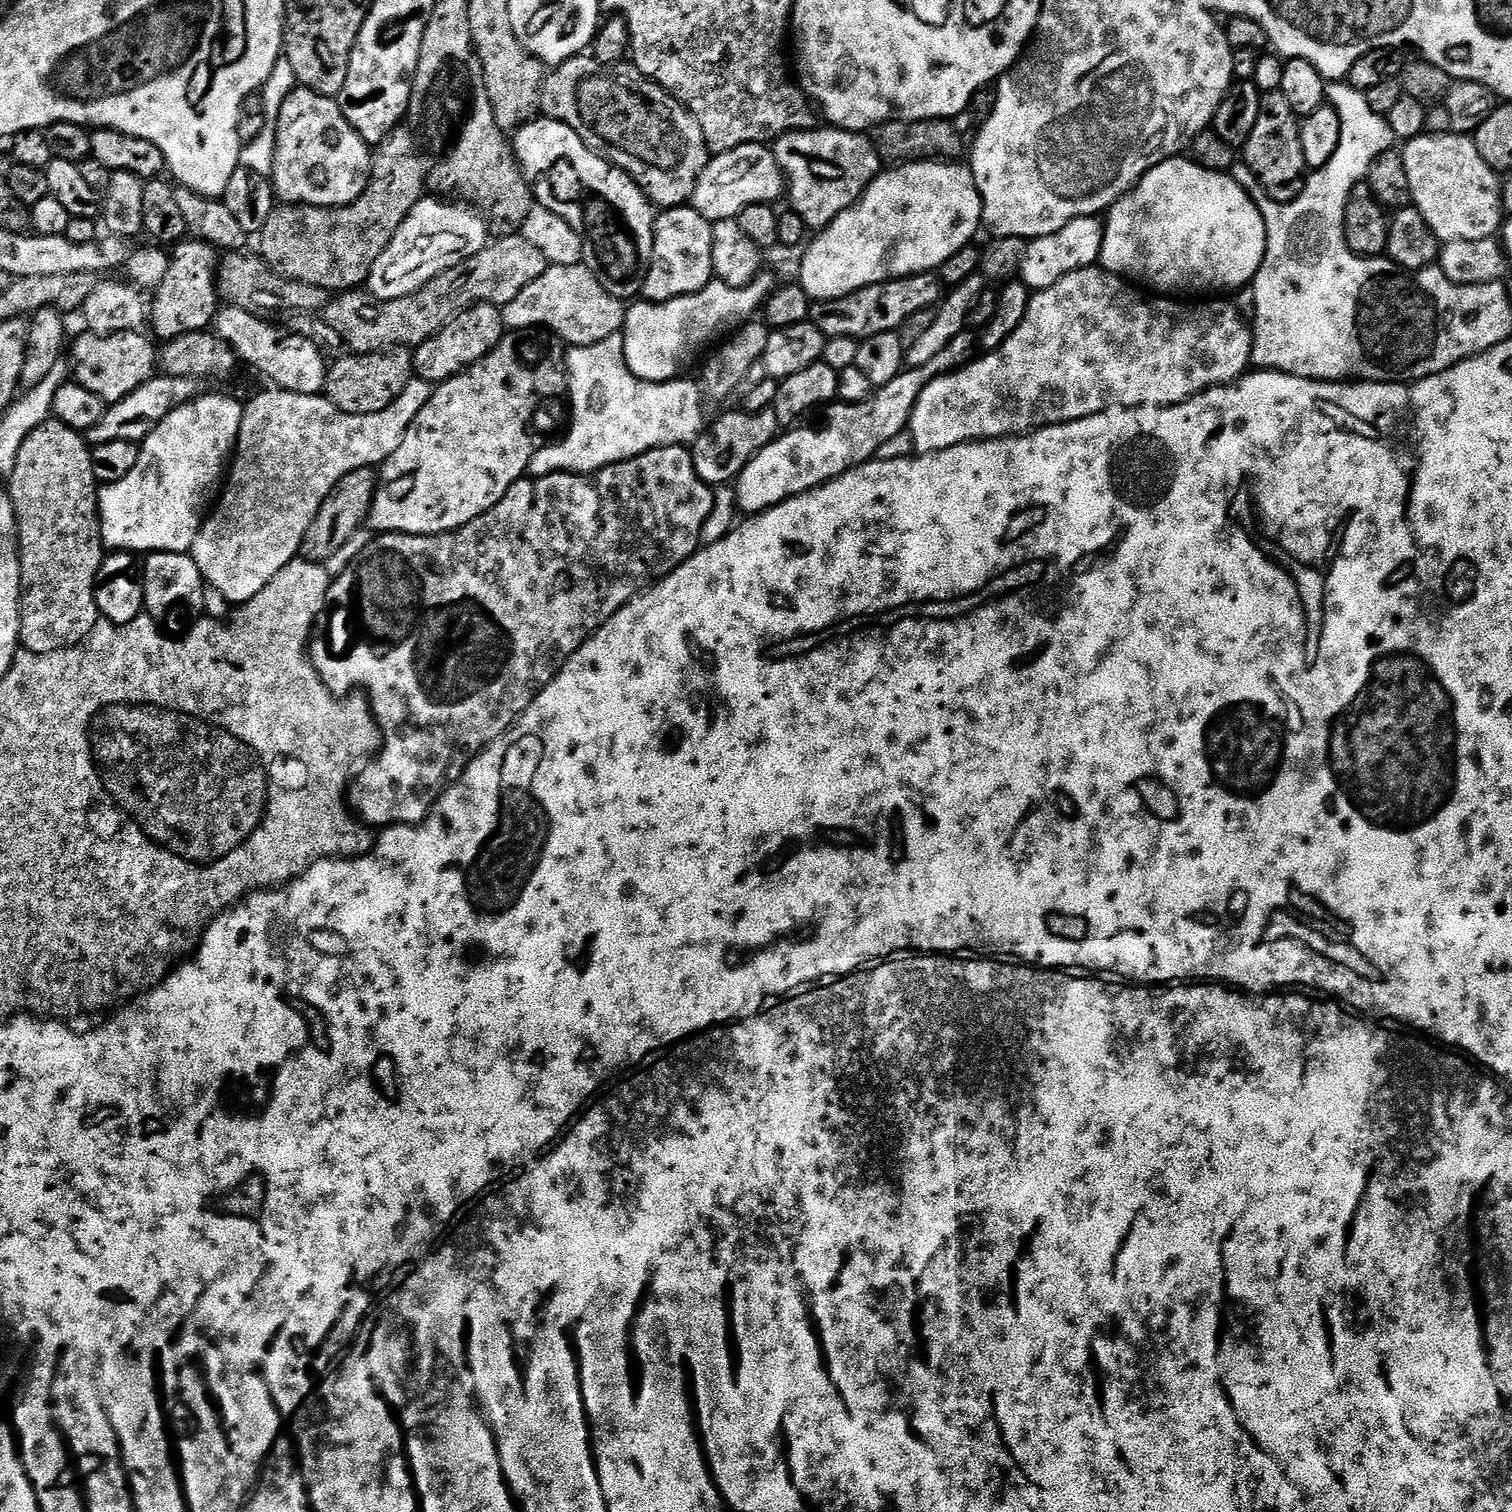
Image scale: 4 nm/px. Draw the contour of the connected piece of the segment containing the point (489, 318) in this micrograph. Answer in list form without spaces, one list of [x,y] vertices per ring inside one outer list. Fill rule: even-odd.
[[[477,303],[473,308],[465,308],[460,316],[456,316],[441,332],[434,334],[426,342],[416,345],[412,357],[415,375],[421,380],[427,380],[433,386],[439,386],[445,380],[453,380],[462,372],[467,372],[472,365],[477,364],[483,356],[488,356],[499,346],[506,335],[503,311],[495,304]]]

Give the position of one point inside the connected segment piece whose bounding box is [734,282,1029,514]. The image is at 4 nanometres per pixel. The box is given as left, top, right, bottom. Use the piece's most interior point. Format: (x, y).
(801, 459)

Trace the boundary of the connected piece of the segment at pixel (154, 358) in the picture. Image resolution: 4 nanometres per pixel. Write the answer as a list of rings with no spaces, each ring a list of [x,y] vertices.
[[[88,330],[85,333],[85,336],[77,338],[72,348],[72,356],[76,359],[75,379],[86,390],[98,394],[105,405],[114,405],[122,398],[134,394],[138,386],[150,382],[157,375],[158,348],[143,336],[143,331],[97,334]]]

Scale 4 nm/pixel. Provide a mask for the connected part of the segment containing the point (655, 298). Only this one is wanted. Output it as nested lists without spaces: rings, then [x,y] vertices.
[[[691,206],[665,208],[656,217],[652,263],[642,293],[645,301],[661,304],[701,292],[714,279],[713,221]]]

